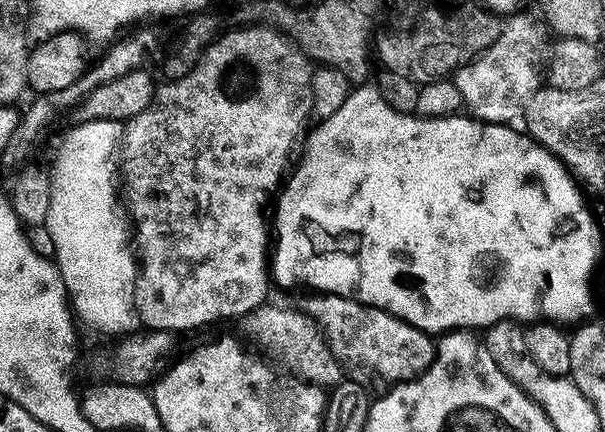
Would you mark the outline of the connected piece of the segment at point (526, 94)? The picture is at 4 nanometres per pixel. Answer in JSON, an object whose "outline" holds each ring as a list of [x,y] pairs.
{"outline":[[[526,16],[515,17],[514,24],[505,27],[494,46],[488,47],[456,74],[465,109],[479,122],[488,122],[491,126],[521,127],[521,122],[529,119],[536,96],[540,96],[544,89],[548,51],[552,46],[551,31],[545,21],[522,17]]]}

